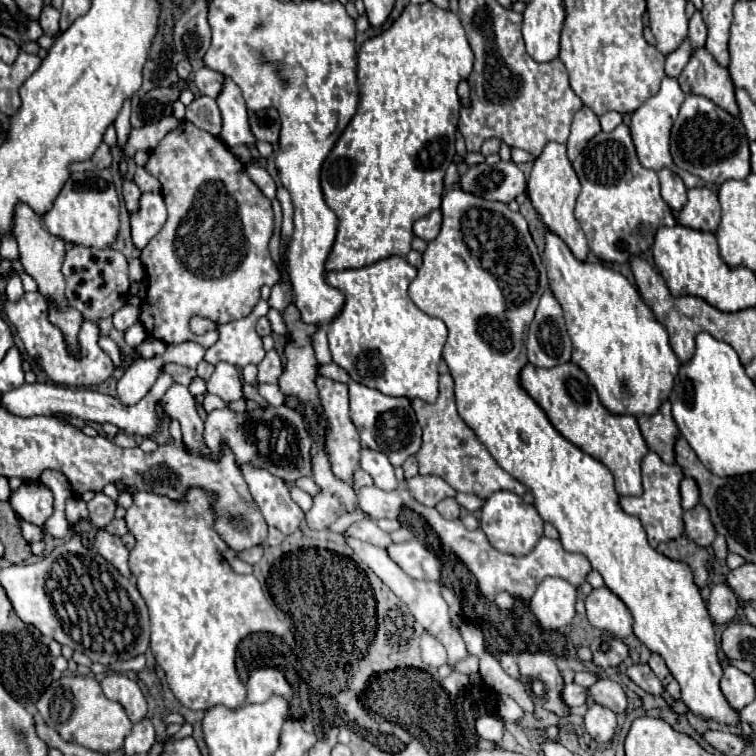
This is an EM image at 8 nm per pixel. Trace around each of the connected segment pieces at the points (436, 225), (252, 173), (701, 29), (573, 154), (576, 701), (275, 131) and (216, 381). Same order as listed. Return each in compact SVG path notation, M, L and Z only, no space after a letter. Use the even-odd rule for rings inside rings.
M441 210L429 212L425 218L417 220L413 226L415 236L423 238L425 242L431 242L439 234L439 230L441 230Z
M247 164L246 172L249 174L249 178L261 188L261 192L263 192L269 200L275 200L275 192L277 192L277 188L275 188L275 182L273 182L273 178L269 176L269 172L267 172L265 168Z
M695 12L693 18L689 20L689 42L691 42L691 52L701 48L707 38L707 26L701 18L701 12Z
M583 106L571 124L571 136L567 140L567 158L573 162L577 158L577 154L585 148L585 144L597 134L601 132L601 124L599 124L599 116L593 114L587 106Z
M565 688L563 698L565 698L565 702L573 708L573 706L579 706L579 704L585 702L585 698L587 698L587 690L583 690L583 688ZM577 692L581 692L581 694L577 694Z
M267 108L261 112L249 112L249 124L257 140L265 140L271 144L279 140L281 122L279 122L279 114L275 108Z
M219 362L215 366L215 372L211 374L211 378L207 382L207 392L223 398L225 402L243 398L241 376L239 376L237 368L229 362Z

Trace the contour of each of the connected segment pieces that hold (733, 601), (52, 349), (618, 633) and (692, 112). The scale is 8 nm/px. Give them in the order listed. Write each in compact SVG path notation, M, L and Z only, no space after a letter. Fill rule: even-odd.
M715 584L711 588L711 596L707 602L709 614L713 618L715 624L729 624L735 618L735 610L737 610L737 598L735 594L729 590L727 584Z
M23 294L19 302L5 300L5 312L11 320L11 324L17 330L17 336L21 338L27 354L31 358L39 358L41 370L53 380L55 384L63 386L99 386L113 374L111 358L99 348L99 328L95 322L83 322L81 334L79 334L79 346L81 346L81 358L73 358L69 354L69 348L65 346L65 340L61 338L61 332L47 320L47 302L41 298L41 294Z
M607 586L593 590L587 598L587 620L591 626L613 634L615 638L627 638L631 634L633 616L627 606Z
M687 94L681 112L671 130L671 156L677 168L687 170L705 182L721 186L727 180L747 178L749 166L749 140L741 120L733 118L703 96Z

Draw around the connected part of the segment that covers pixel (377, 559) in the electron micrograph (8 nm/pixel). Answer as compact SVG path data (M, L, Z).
M359 542L359 544L355 546L355 552L357 552L357 556L395 592L395 596L399 596L399 598L407 604L407 608L409 608L409 612L413 614L413 618L415 618L429 634L433 634L433 636L447 648L449 664L451 664L451 666L453 666L455 662L459 662L459 660L463 660L463 658L469 656L469 652L467 652L467 648L465 648L465 644L463 644L461 634L459 634L455 628L451 628L451 622L449 622L449 608L447 608L447 602L445 602L443 596L441 596L441 586L443 586L441 582L415 580L415 578L407 576L407 574L389 558L389 554L387 554L383 548L377 548L377 546L373 546L373 544Z

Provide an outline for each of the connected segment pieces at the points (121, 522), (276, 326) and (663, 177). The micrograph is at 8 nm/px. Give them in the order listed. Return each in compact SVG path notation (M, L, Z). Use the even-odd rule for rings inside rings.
M114 518L105 528L107 532L118 537L129 533L124 519Z
M271 308L269 314L267 314L267 318L269 318L271 328L273 328L275 334L279 334L279 336L287 336L287 338L289 338L289 330L287 330L287 326L285 326L285 320L283 320L283 316L281 316L277 310Z
M665 168L659 172L659 182L661 182L661 196L667 202L667 206L671 210L679 212L687 202L687 188L685 188L683 180Z

